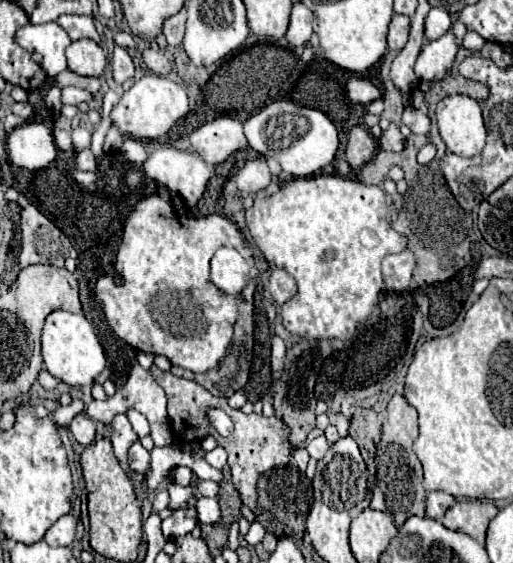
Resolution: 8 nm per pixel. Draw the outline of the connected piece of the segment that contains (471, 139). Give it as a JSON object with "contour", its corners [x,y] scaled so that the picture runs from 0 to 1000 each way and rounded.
{"contour":[[[873,171],[854,181],[850,213],[858,242],[873,270],[893,277],[924,277],[947,256],[947,227],[940,192],[916,171]]]}

